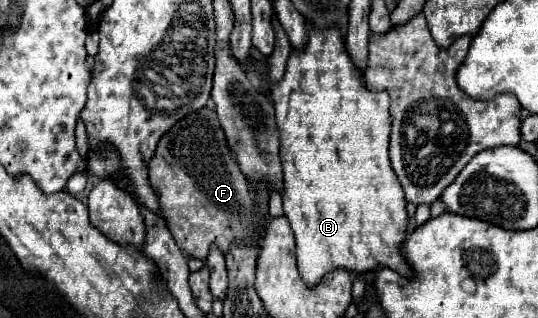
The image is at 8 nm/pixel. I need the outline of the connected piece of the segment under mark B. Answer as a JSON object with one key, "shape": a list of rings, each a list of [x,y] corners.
{"shape":[[[308,25],[308,47],[304,51],[292,51],[290,59],[286,63],[286,73],[284,77],[272,85],[270,89],[270,97],[274,101],[274,109],[276,109],[276,121],[278,121],[278,129],[280,129],[280,159],[282,159],[282,169],[284,169],[284,191],[282,191],[282,199],[284,199],[284,215],[290,221],[292,233],[296,237],[296,257],[298,257],[298,269],[302,275],[302,281],[306,283],[306,287],[316,287],[320,283],[320,279],[324,275],[328,275],[334,269],[346,269],[348,273],[354,275],[366,275],[372,271],[378,271],[382,267],[388,267],[396,273],[400,273],[406,279],[414,277],[414,271],[410,269],[408,261],[402,255],[402,243],[406,239],[406,229],[408,229],[408,213],[406,213],[406,199],[404,199],[404,191],[400,181],[396,179],[396,173],[392,171],[390,165],[390,157],[388,157],[388,143],[390,143],[390,97],[386,91],[382,93],[372,93],[370,89],[366,89],[364,79],[360,75],[360,71],[354,67],[350,55],[346,53],[346,47],[342,43],[342,35],[336,29],[328,29],[328,31],[316,31],[312,25]]]}

